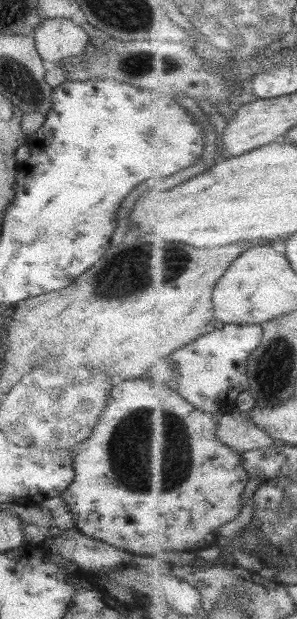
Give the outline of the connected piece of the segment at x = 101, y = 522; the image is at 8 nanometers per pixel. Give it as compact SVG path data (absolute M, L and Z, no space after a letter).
M144 376L132 379L133 381L123 381L115 387L111 387L111 393L107 393L107 399L105 399L105 407L103 407L101 415L96 417L97 423L83 441L74 445L75 449L71 453L74 478L67 489L60 493L59 499L67 504L74 519L74 526L83 535L130 552L137 557L140 564L164 565L172 559L185 559L192 550L204 550L217 543L220 536L219 527L233 521L237 514L241 513L241 495L249 483L250 473L243 467L241 452L235 451L232 447L219 441L216 434L220 420L219 415L199 409L165 383L151 383Z

